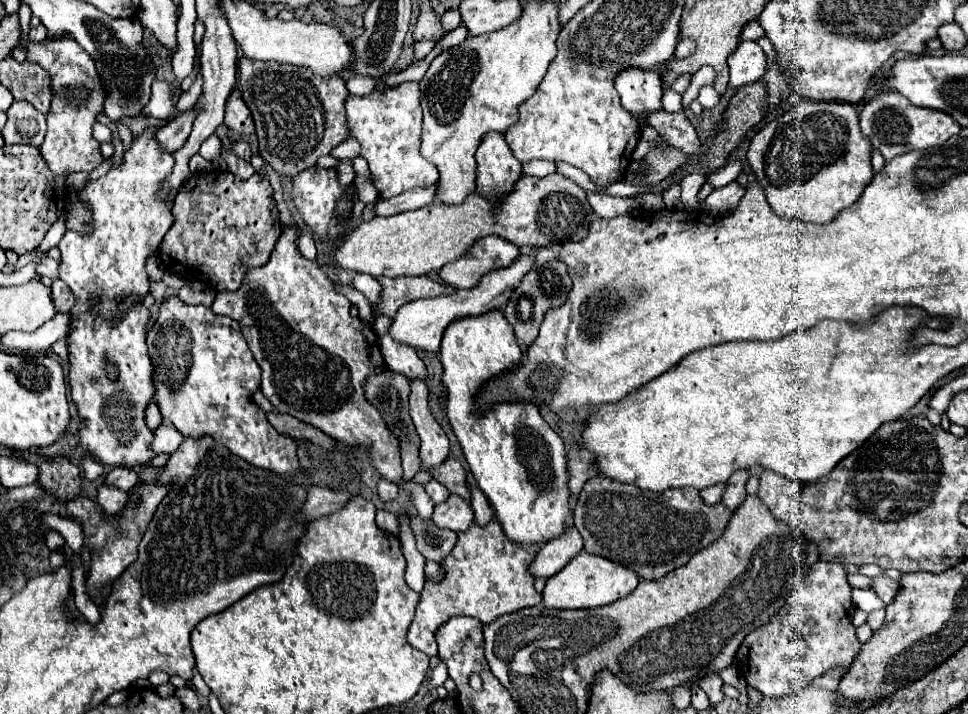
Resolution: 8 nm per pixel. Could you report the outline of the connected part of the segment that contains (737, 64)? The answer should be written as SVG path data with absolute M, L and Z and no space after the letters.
M741 42L727 62L731 68L731 90L757 82L765 74L765 54L757 46L757 42Z

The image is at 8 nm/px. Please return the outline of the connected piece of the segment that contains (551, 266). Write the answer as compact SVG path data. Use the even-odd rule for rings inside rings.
M553 260L549 264L533 268L533 272L529 272L529 276L525 276L525 280L517 286L517 292L513 292L513 296L509 298L509 304L503 308L503 314L505 314L507 322L511 324L513 334L523 350L527 350L529 344L535 342L539 326L545 318L545 312L549 308L563 306L569 290L571 290L571 278L569 278L567 268L561 260Z

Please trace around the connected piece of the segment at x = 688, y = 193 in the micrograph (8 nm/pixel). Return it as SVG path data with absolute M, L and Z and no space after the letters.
M693 172L687 174L679 184L681 184L681 202L685 204L687 210L697 210L699 202L697 202L697 192L701 188L701 184L707 180L705 174L701 172Z

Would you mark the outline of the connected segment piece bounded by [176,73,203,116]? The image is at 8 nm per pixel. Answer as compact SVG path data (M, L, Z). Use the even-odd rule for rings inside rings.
M199 73L188 91L181 93L176 103L176 116L193 107L202 92L202 76Z

